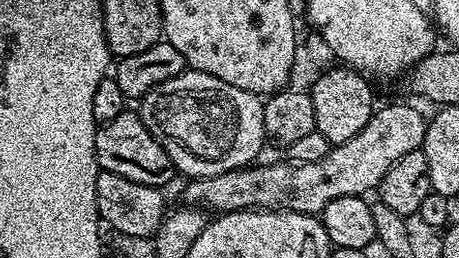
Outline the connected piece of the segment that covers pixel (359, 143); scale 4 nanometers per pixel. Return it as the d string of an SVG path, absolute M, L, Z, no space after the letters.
M396 102L393 106L384 106L373 109L370 120L358 136L350 136L348 142L333 145L322 156L322 160L313 162L272 162L269 166L261 164L249 164L239 170L231 170L225 174L219 174L213 178L193 178L187 183L184 190L183 201L193 208L199 208L205 212L215 212L217 215L229 214L235 210L289 210L295 214L319 215L321 210L330 204L330 200L338 200L338 196L368 196L379 187L382 176L406 156L406 152L414 152L424 145L424 133L428 123L425 115L420 115L412 106L403 106Z

